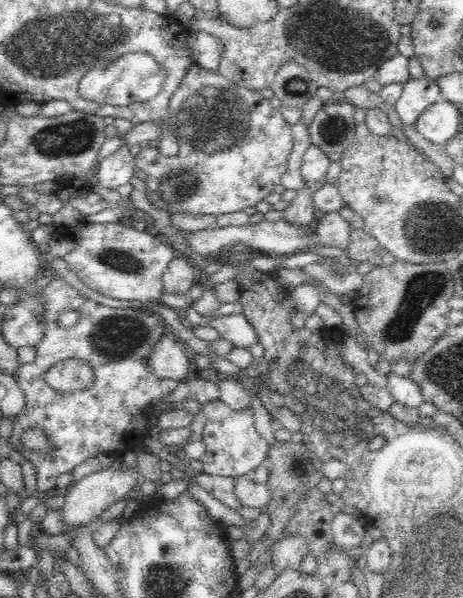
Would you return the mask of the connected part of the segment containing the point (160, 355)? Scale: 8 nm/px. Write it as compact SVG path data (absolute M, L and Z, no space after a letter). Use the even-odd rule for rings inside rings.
M169 332L150 348L146 357L148 371L159 380L182 381L192 374L190 350Z

